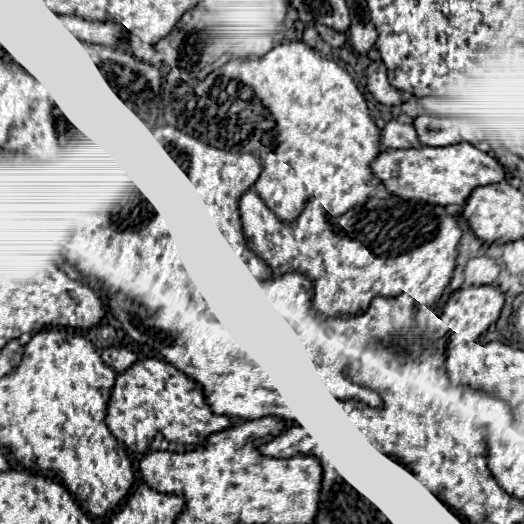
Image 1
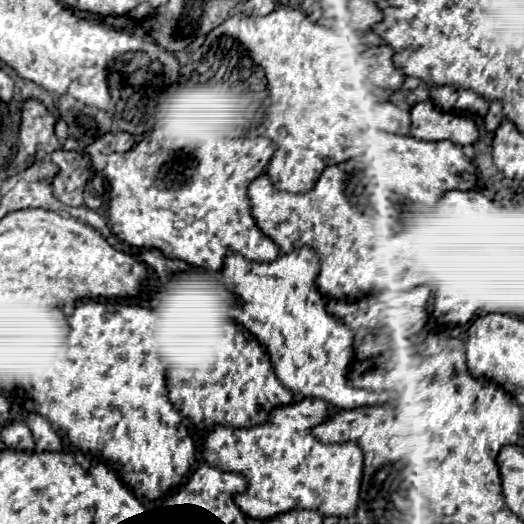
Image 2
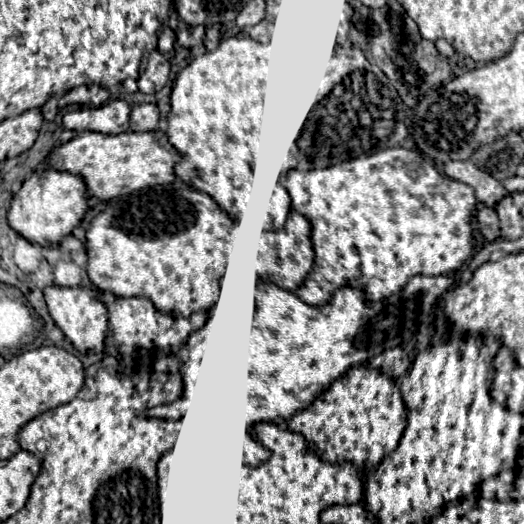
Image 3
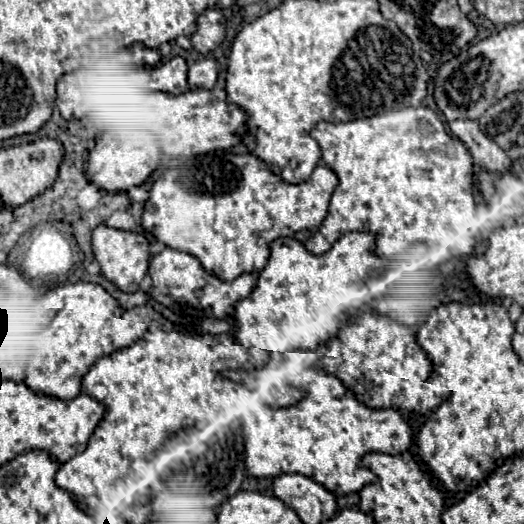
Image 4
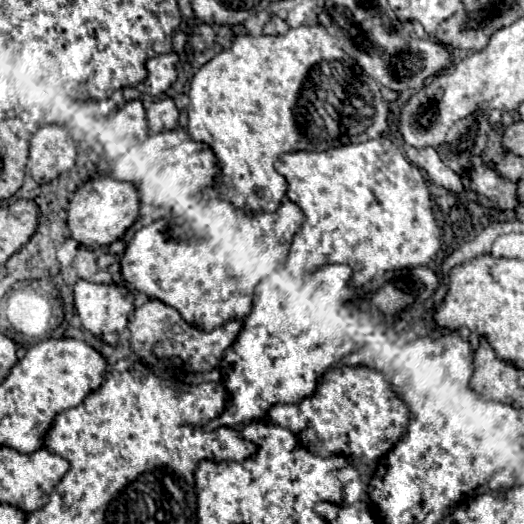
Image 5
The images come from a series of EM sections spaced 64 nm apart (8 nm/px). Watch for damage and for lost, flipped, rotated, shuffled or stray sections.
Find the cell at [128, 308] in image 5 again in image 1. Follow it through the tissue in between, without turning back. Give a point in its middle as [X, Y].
[465, 315]

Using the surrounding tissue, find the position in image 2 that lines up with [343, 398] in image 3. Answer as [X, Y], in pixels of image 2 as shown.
[239, 356]

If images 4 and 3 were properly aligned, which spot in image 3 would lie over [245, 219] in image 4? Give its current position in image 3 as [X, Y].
[203, 254]

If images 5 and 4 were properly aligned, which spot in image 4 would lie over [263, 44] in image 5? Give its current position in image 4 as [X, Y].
[309, 6]

